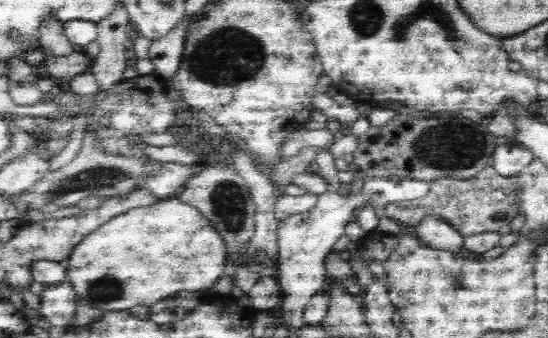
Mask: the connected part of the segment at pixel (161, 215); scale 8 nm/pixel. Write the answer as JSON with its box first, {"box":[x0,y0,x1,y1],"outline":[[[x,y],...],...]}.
{"box":[66,198,228,310],"outline":[[[172,198],[172,200],[162,200],[162,202],[156,202],[148,208],[134,208],[130,212],[122,213],[122,216],[115,216],[98,227],[98,230],[91,232],[84,240],[81,240],[82,244],[78,244],[76,248],[70,254],[70,258],[66,260],[67,267],[67,280],[72,285],[72,288],[76,290],[78,296],[82,298],[104,298],[104,300],[110,300],[116,296],[116,290],[118,290],[118,308],[98,308],[98,310],[130,310],[134,306],[152,306],[164,298],[170,298],[170,296],[176,296],[178,292],[198,292],[198,290],[206,290],[206,288],[212,288],[222,276],[226,274],[226,260],[228,257],[228,249],[226,249],[226,241],[224,237],[218,234],[218,231],[214,230],[214,227],[210,226],[211,220],[208,220],[206,216],[202,216],[202,211],[198,211],[198,207],[186,203],[180,198]]]}

